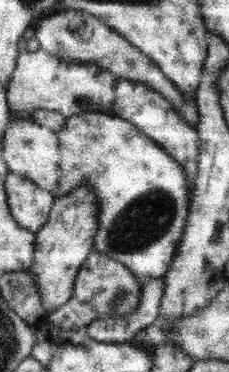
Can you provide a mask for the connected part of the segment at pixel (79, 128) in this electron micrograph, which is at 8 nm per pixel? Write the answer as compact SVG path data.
M82 111L66 120L64 128L57 132L61 154L61 179L59 180L57 189L54 192L54 198L68 194L70 191L73 191L73 188L76 185L88 185L95 192L96 198L99 202L99 229L96 233L96 238L94 239L93 250L121 262L136 276L141 278L161 278L165 275L165 272L169 269L170 263L175 257L177 246L186 224L189 210L189 182L187 181L186 171L180 166L180 164L178 164L178 162L176 162L176 160L174 160L174 158L168 155L167 152L164 151L162 147L158 146L150 137L147 137L142 131L136 129L134 124L122 119L123 118L100 112L89 113Z

